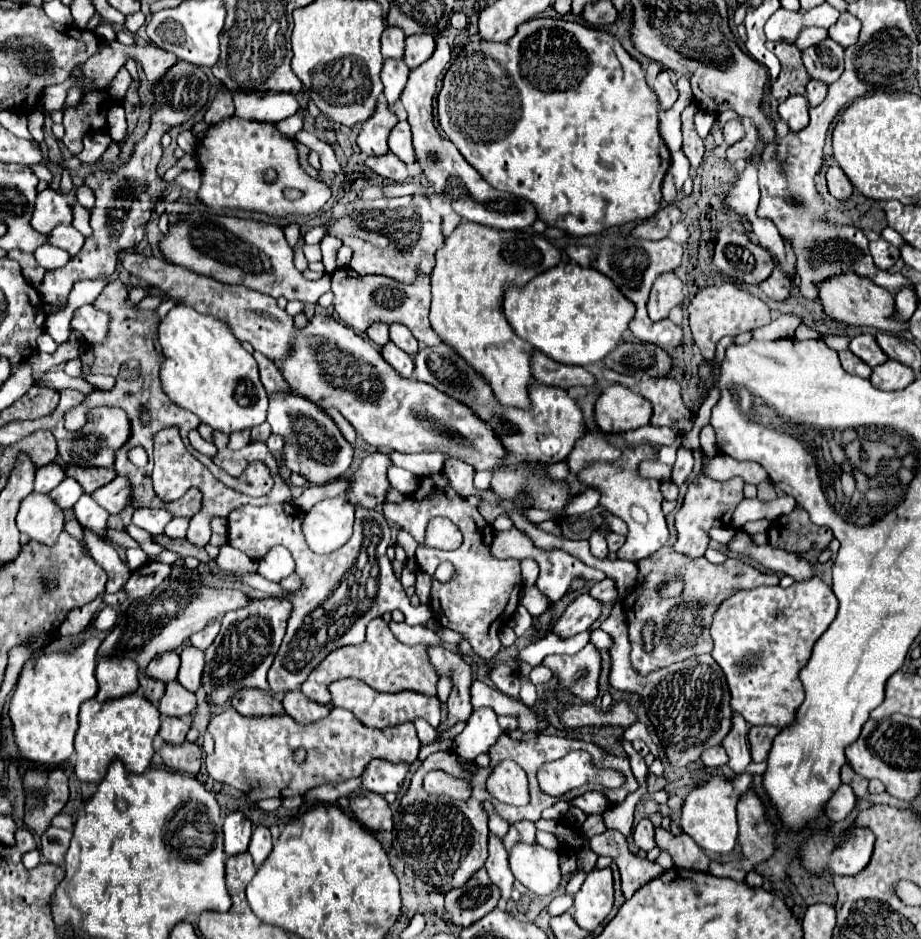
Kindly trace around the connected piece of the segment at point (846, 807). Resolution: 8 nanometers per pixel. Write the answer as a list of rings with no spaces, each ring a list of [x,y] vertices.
[[[842,783],[842,785],[834,791],[834,795],[830,797],[830,801],[826,801],[826,805],[824,805],[824,815],[826,815],[830,821],[840,823],[840,821],[844,821],[844,819],[850,815],[850,811],[854,809],[854,803],[856,803],[854,791],[852,791],[848,785]]]

